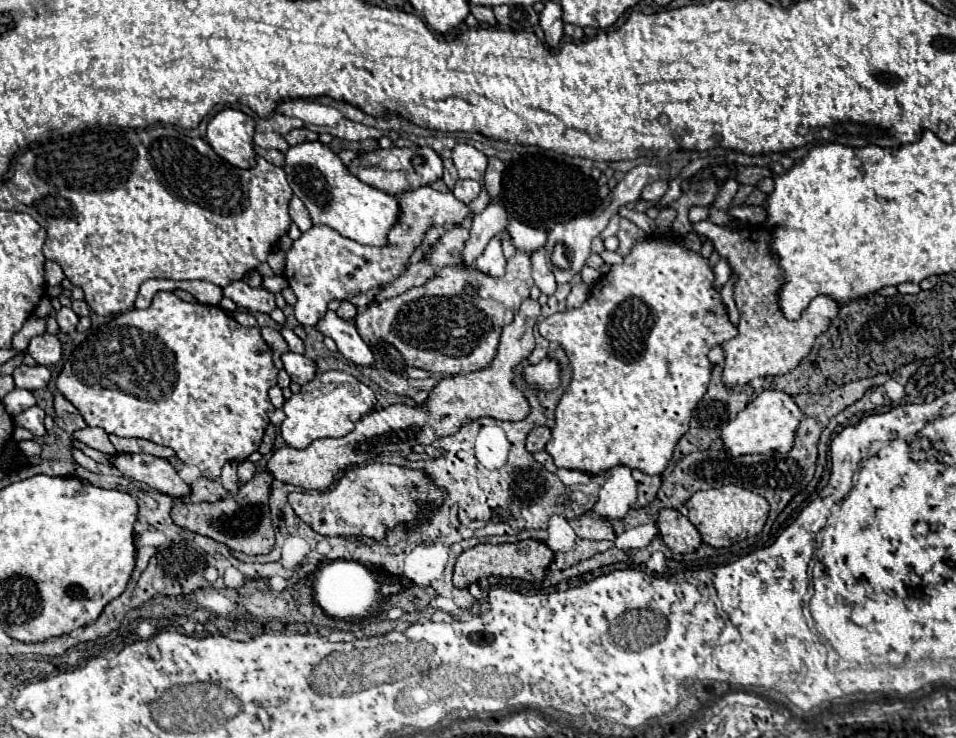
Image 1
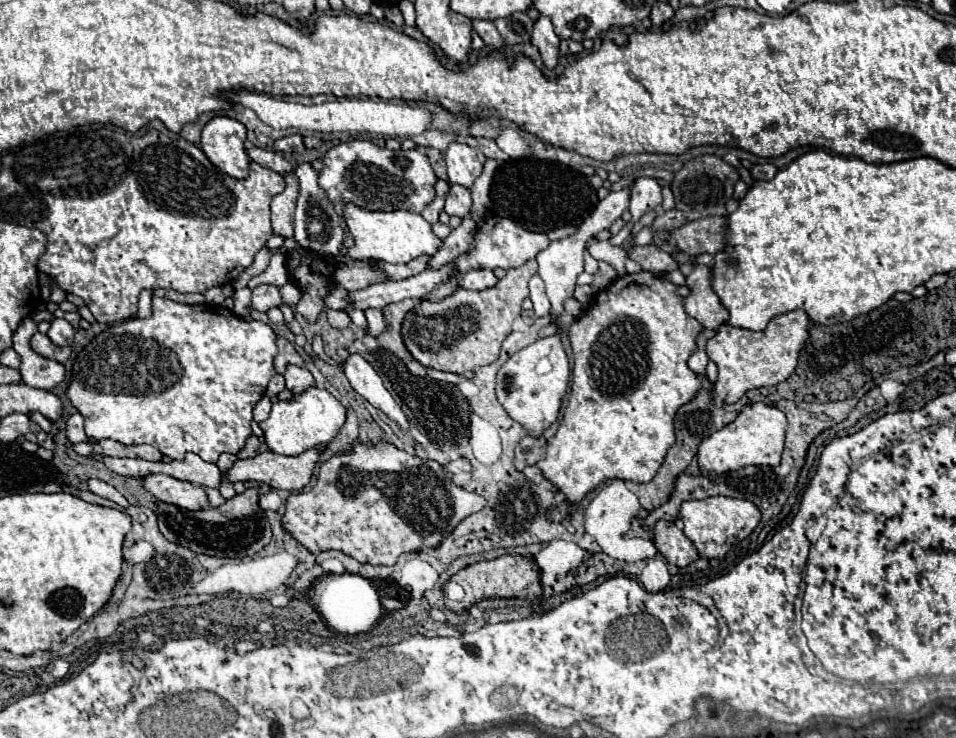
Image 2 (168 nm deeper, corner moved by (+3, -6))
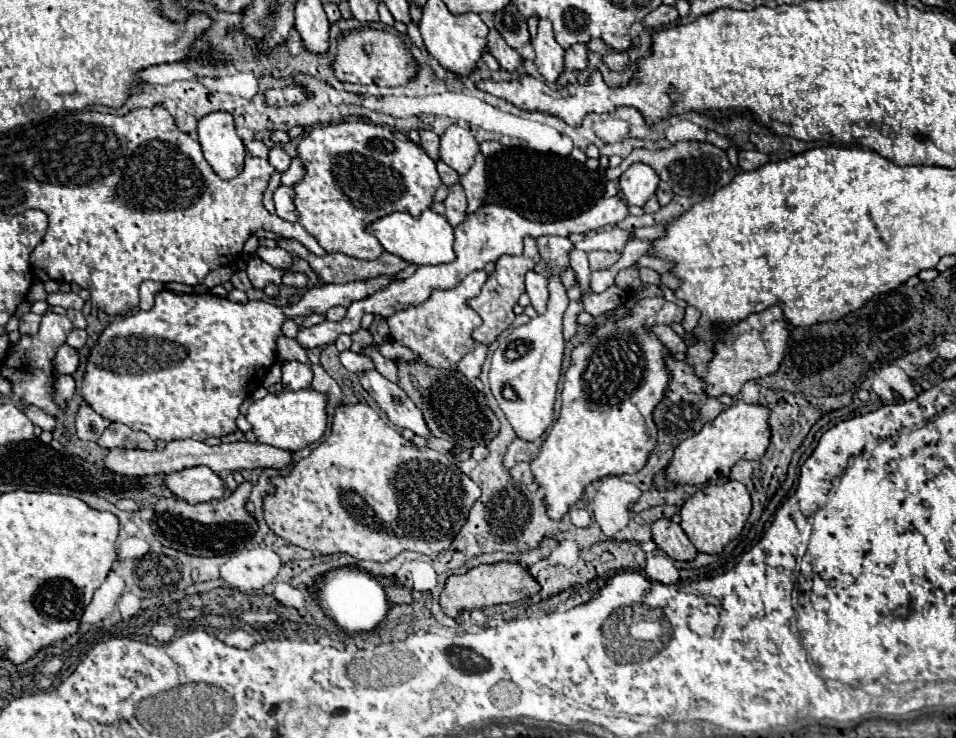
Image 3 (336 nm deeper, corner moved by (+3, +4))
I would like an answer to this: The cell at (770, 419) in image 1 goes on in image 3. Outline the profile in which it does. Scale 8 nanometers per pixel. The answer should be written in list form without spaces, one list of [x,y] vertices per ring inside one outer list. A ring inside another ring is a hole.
[[[742,400],[728,406],[712,422],[706,422],[702,430],[686,440],[682,440],[668,466],[664,468],[666,480],[672,484],[704,484],[710,480],[728,478],[732,466],[738,460],[760,460],[770,444],[770,428],[766,424],[768,408],[762,404],[746,404]]]

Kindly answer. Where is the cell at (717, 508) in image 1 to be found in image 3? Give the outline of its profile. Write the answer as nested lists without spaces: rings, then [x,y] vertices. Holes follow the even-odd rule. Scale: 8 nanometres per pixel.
[[[726,482],[722,486],[706,484],[702,490],[696,490],[696,494],[684,502],[680,510],[682,516],[680,526],[698,552],[718,554],[730,540],[734,540],[742,532],[750,516],[750,510],[752,510],[752,500],[744,484],[740,482]]]

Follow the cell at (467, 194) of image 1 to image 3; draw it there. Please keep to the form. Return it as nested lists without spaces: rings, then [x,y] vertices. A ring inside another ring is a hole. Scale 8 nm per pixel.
[[[460,184],[450,186],[450,194],[444,200],[446,206],[446,220],[452,226],[458,226],[464,218],[466,218],[466,196],[464,196],[464,188]]]

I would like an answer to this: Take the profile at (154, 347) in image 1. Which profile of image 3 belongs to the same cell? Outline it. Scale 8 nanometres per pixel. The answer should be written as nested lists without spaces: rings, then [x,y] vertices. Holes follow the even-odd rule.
[[[378,276],[378,280],[366,280],[366,284],[324,284],[308,288],[298,304],[276,306],[264,300],[248,300],[236,304],[228,298],[214,294],[174,294],[162,290],[156,294],[152,310],[136,310],[120,320],[112,322],[96,346],[92,348],[82,382],[82,396],[94,412],[110,422],[126,424],[134,430],[146,432],[152,440],[180,440],[194,438],[206,440],[210,436],[224,436],[236,430],[236,416],[240,404],[262,384],[268,368],[276,360],[276,340],[282,336],[284,320],[292,316],[324,314],[332,306],[350,306],[356,300],[382,290],[390,284],[390,276]]]

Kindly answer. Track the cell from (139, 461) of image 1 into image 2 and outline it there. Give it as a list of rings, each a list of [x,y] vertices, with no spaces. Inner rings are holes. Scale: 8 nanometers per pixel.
[[[148,474],[142,478],[142,484],[152,496],[156,496],[162,502],[174,504],[178,508],[200,510],[208,506],[206,492],[192,482],[182,482],[166,474]]]

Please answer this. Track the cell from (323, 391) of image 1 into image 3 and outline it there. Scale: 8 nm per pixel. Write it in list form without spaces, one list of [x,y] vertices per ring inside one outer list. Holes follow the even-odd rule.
[[[312,388],[290,392],[280,390],[276,394],[266,394],[262,400],[254,400],[246,412],[246,420],[260,444],[270,444],[280,450],[296,452],[322,438],[326,430],[326,394]]]

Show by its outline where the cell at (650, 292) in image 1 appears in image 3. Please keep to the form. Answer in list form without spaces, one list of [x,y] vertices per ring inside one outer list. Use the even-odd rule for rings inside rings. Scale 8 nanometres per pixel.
[[[642,298],[632,308],[632,316],[606,320],[600,328],[594,326],[596,332],[588,338],[588,342],[574,348],[572,364],[564,376],[560,416],[548,432],[538,456],[530,462],[534,480],[544,490],[548,518],[562,520],[570,506],[574,506],[582,498],[588,484],[604,476],[636,474],[646,464],[646,456],[650,454],[650,448],[654,448],[656,440],[656,424],[652,420],[652,412],[658,400],[662,400],[666,384],[670,382],[670,372],[666,372],[664,366],[664,356],[668,354],[668,350],[658,342],[652,326],[670,326],[672,322],[682,322],[682,318],[684,308],[676,306],[674,302],[668,302],[666,298]]]

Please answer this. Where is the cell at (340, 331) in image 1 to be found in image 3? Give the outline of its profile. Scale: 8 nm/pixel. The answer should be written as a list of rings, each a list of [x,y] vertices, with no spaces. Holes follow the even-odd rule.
[[[372,370],[360,376],[362,388],[376,400],[376,404],[386,412],[388,420],[398,428],[408,428],[416,436],[430,436],[430,428],[424,422],[420,408],[408,398],[408,394],[380,372]]]

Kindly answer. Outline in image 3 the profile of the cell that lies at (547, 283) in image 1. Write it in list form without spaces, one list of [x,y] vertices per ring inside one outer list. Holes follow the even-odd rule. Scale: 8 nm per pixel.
[[[530,270],[526,274],[526,292],[530,296],[530,302],[532,302],[534,310],[538,314],[544,314],[546,312],[546,304],[548,304],[548,280]]]

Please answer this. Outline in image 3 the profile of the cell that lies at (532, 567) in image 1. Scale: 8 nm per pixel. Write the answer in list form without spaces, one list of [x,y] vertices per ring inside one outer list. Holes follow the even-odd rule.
[[[500,562],[500,564],[480,564],[466,574],[450,576],[446,580],[446,588],[440,594],[440,608],[446,616],[456,618],[458,612],[464,610],[484,610],[496,604],[510,604],[524,598],[530,598],[540,592],[540,584],[530,576],[528,568],[522,568],[516,562]]]

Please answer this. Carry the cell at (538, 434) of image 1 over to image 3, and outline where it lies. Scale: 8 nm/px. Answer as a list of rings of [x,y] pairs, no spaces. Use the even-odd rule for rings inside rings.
[[[514,440],[512,444],[510,444],[510,448],[506,450],[506,454],[504,454],[504,460],[502,460],[502,464],[504,464],[504,468],[512,468],[514,464],[518,464],[518,462],[530,462],[530,460],[534,460],[538,456],[538,448],[532,444],[532,442],[524,442],[524,440]]]

